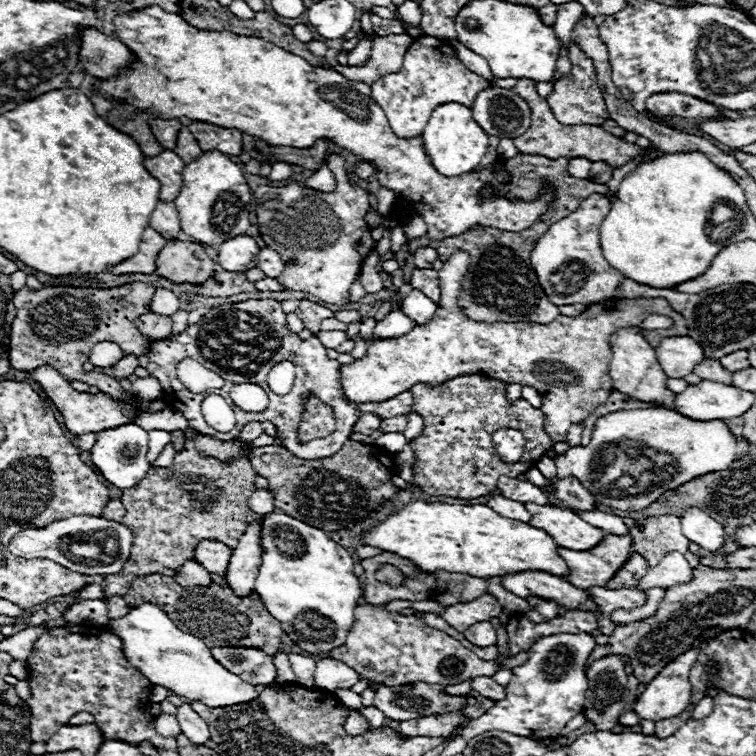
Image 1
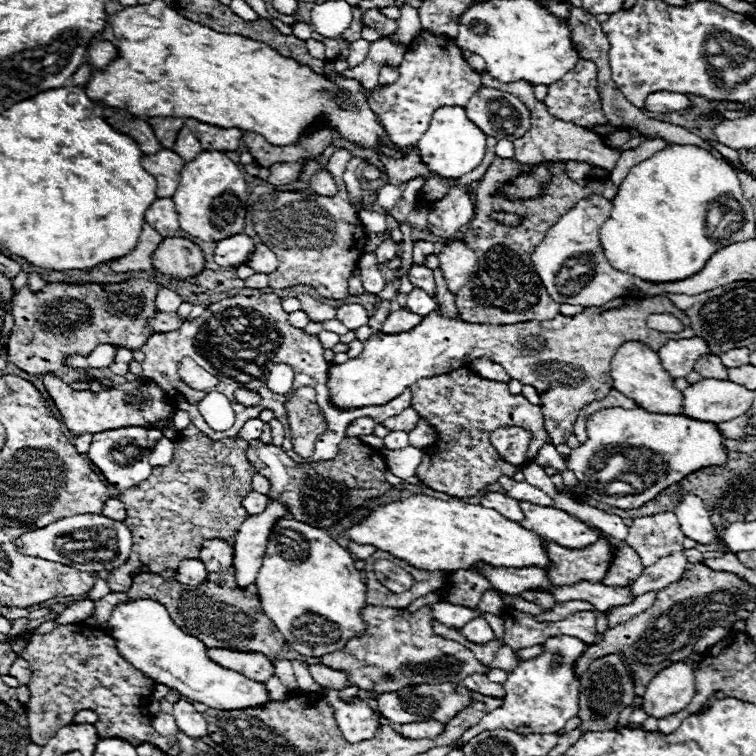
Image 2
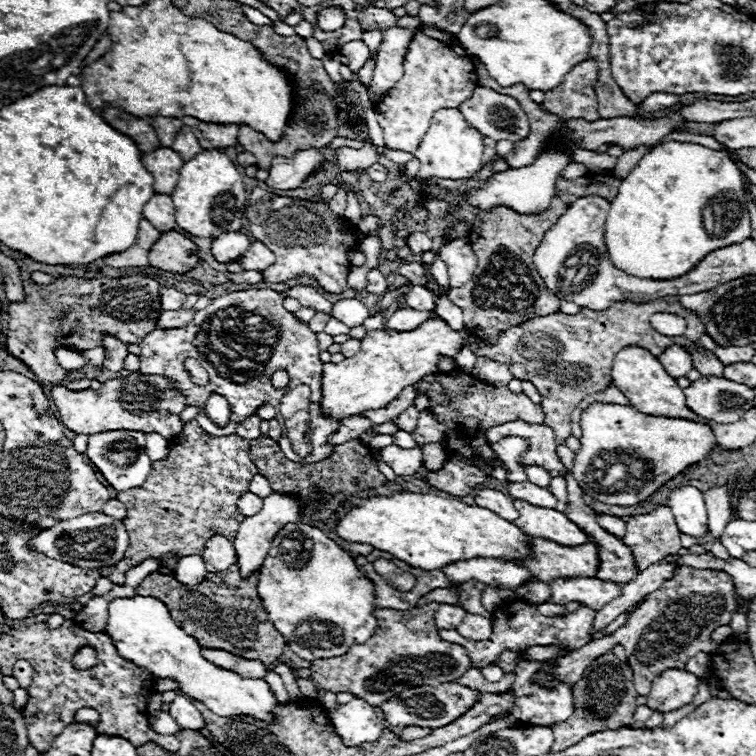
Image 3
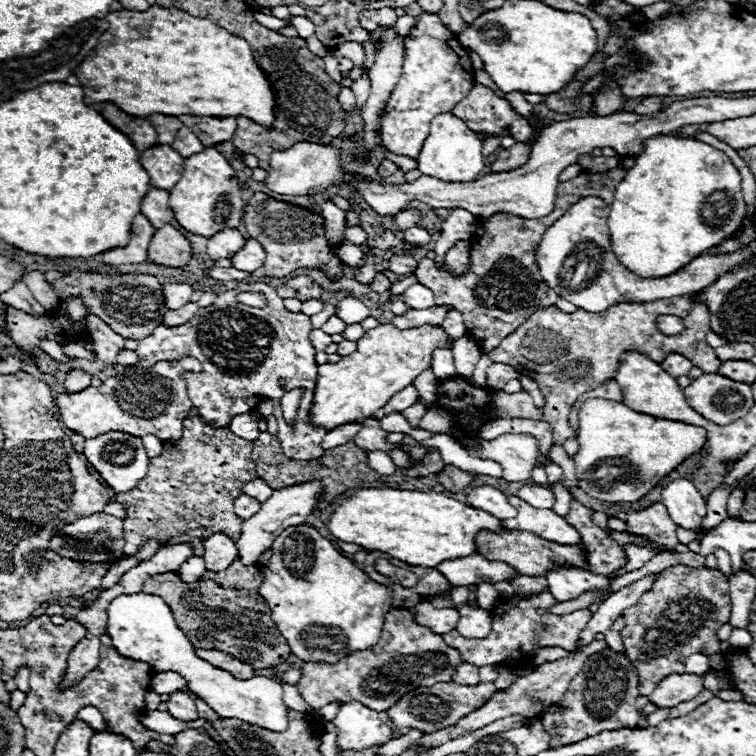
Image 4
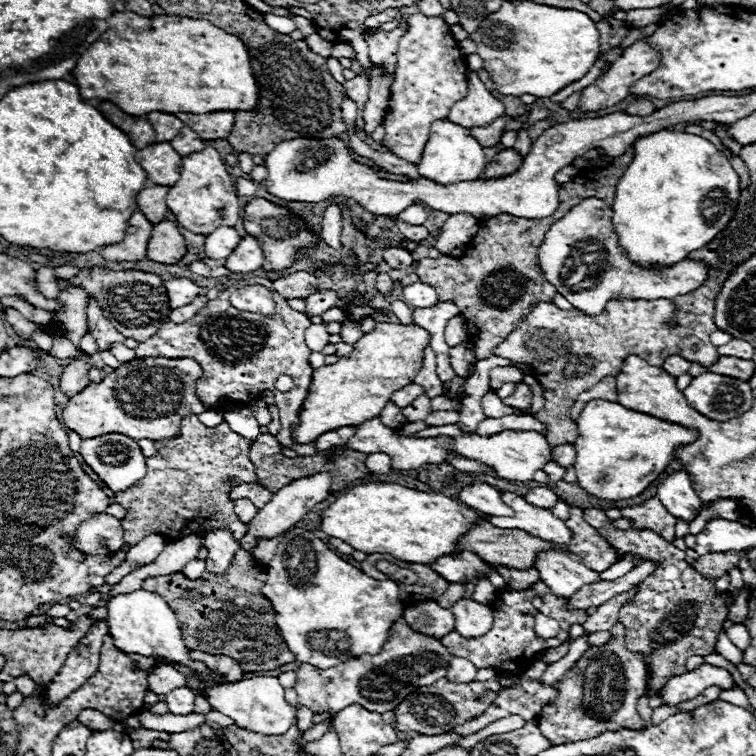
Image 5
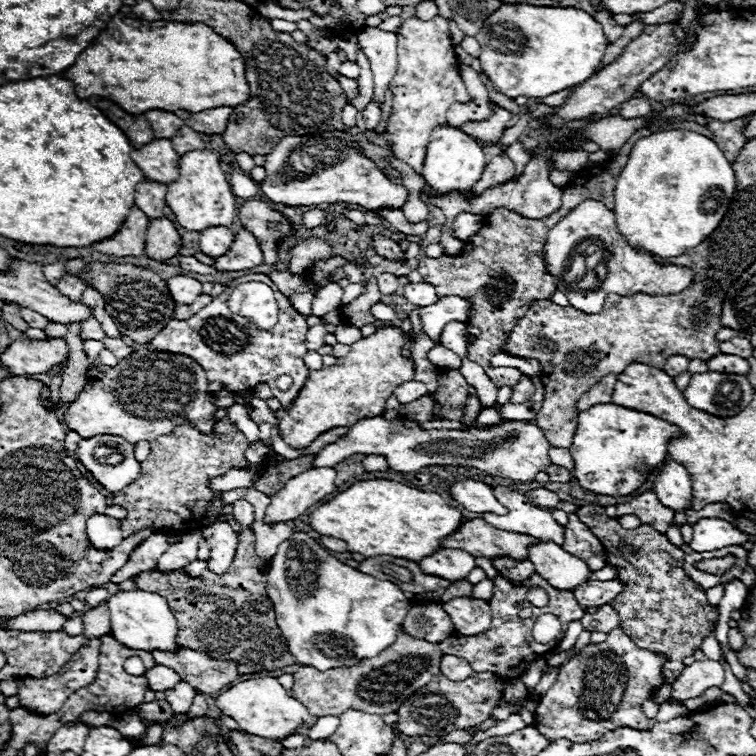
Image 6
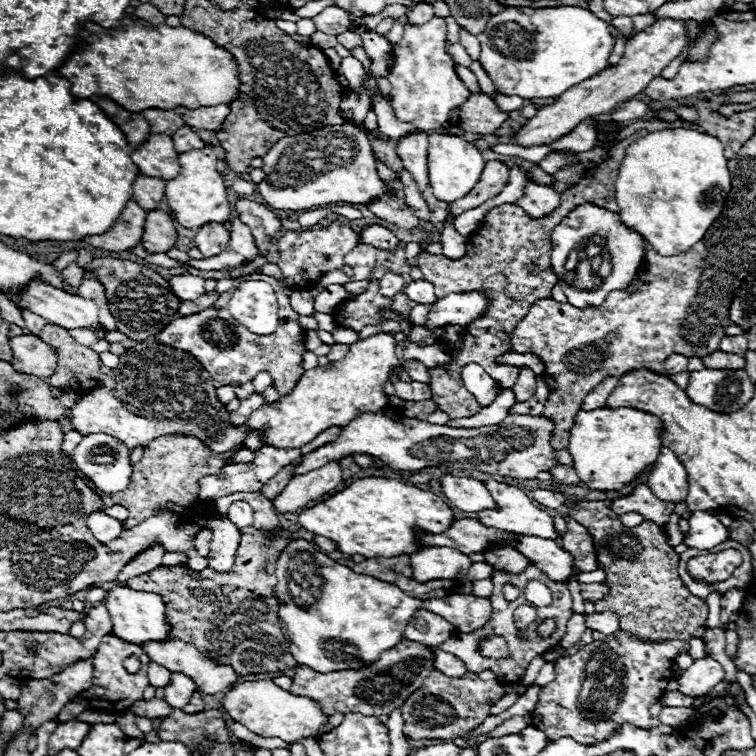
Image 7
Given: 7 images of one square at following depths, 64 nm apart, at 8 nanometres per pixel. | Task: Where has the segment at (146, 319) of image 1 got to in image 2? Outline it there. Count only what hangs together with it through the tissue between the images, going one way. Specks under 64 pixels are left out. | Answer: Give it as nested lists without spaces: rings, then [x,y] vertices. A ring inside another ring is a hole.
[[[158,312],[154,318],[150,318],[150,330],[152,332],[158,332],[158,334],[166,334],[170,330],[178,330],[180,328],[180,318],[176,312],[172,314],[162,314]]]

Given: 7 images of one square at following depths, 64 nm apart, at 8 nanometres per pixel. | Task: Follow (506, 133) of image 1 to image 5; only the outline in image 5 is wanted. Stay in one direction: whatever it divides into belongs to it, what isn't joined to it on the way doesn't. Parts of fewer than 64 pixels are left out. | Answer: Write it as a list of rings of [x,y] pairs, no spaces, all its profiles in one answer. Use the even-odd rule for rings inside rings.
[[[470,70],[468,74],[468,86],[470,86],[470,94],[462,102],[456,102],[448,114],[452,122],[462,124],[466,128],[490,126],[496,118],[506,114],[506,108],[502,106],[502,102],[498,102],[490,94],[490,90],[486,90],[486,86],[478,80],[474,70]]]

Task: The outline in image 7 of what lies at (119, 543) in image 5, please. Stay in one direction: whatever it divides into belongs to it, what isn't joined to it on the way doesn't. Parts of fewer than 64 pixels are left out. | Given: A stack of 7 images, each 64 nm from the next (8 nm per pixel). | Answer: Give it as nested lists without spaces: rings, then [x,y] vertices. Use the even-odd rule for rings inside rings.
[[[104,512],[90,514],[86,524],[88,524],[88,530],[94,534],[94,538],[98,538],[98,542],[102,544],[112,542],[114,538],[118,538],[118,534],[122,534],[122,522],[116,518],[110,518]]]

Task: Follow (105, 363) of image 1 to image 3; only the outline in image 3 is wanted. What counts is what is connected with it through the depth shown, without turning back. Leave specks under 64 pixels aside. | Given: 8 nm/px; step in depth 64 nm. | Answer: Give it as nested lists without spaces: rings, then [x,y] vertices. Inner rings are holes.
[[[96,346],[96,348],[92,348],[92,350],[82,352],[82,356],[84,356],[86,364],[90,364],[90,366],[102,366],[106,354],[104,354],[104,348],[102,348],[102,346]]]

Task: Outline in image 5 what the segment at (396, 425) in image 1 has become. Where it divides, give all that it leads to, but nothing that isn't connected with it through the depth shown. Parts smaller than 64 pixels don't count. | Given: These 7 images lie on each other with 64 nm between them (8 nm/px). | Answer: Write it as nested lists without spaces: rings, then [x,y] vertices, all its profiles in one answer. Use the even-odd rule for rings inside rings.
[[[422,394],[422,398],[414,400],[410,406],[406,406],[406,408],[402,410],[402,414],[406,416],[406,420],[408,420],[408,422],[424,420],[430,412],[432,412],[432,408],[430,408],[430,398],[428,398],[426,394]]]

